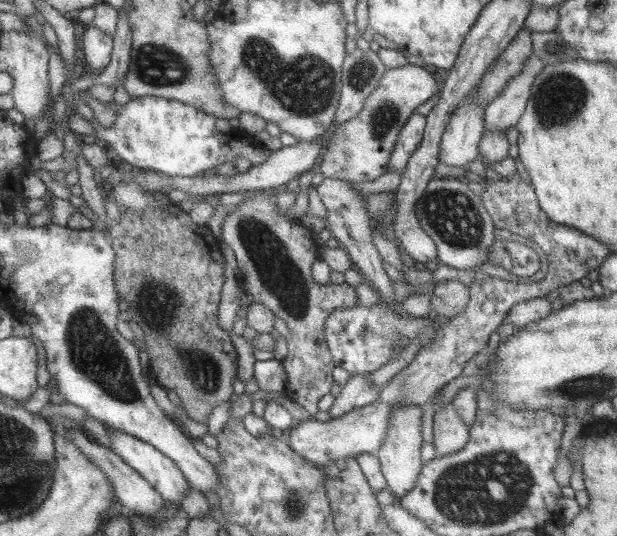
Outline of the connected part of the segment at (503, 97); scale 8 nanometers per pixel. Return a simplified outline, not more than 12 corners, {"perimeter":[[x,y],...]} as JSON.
{"perimeter":[[534,53],[484,107],[483,132],[515,127],[544,62]]}

